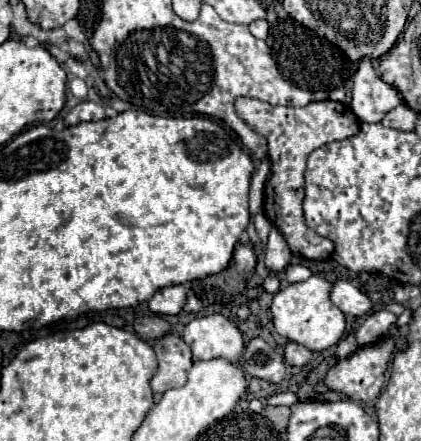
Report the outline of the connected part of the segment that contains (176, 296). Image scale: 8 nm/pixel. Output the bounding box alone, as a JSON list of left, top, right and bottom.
[148,285,188,315]

